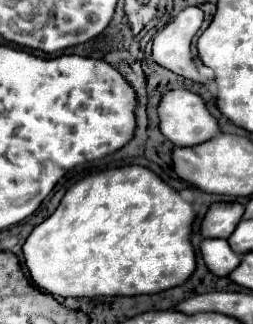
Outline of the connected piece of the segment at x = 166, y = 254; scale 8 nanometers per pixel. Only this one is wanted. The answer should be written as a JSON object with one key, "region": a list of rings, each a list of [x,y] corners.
{"region":[[[140,165],[106,169],[76,181],[62,197],[58,209],[32,229],[24,243],[26,267],[40,289],[60,297],[160,293],[182,285],[196,269],[196,255],[190,243],[194,219],[194,207],[154,171]]]}

